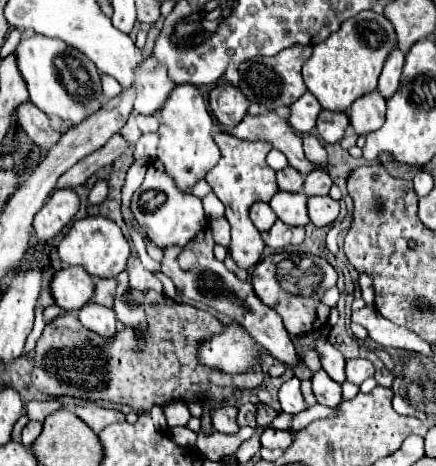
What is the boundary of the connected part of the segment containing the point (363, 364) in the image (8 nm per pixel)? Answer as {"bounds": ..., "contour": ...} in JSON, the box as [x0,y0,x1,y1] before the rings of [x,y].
{"bounds":[346,358,375,386],"contour":[[[354,358],[346,362],[346,380],[360,386],[364,380],[372,378],[375,373],[375,368],[370,360],[366,358]]]}

